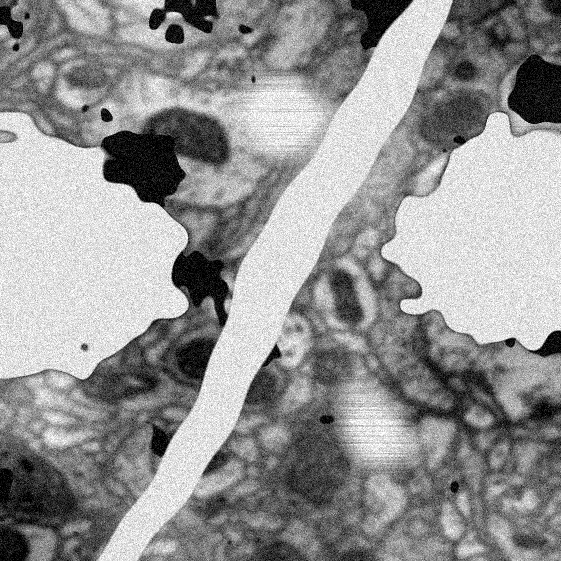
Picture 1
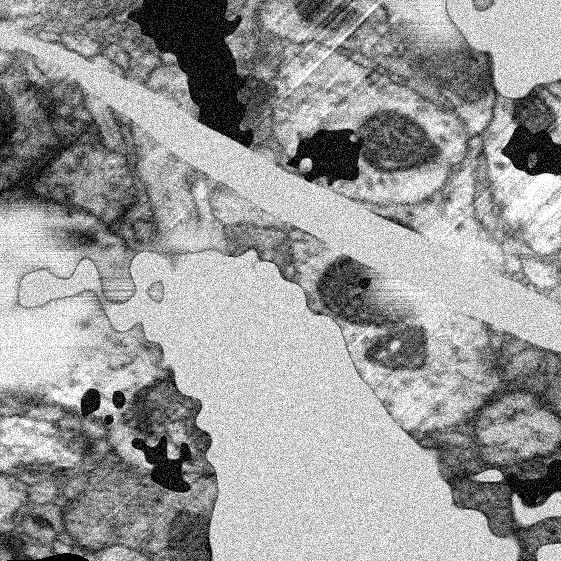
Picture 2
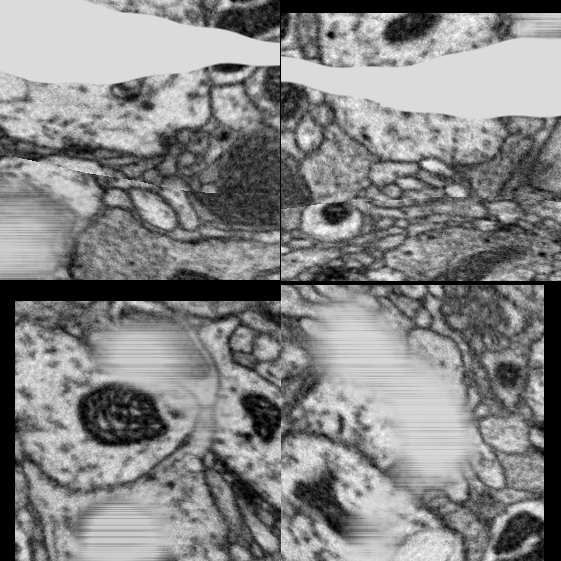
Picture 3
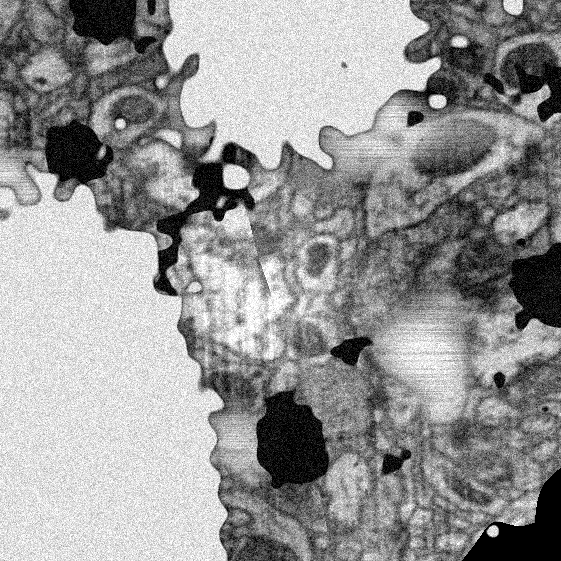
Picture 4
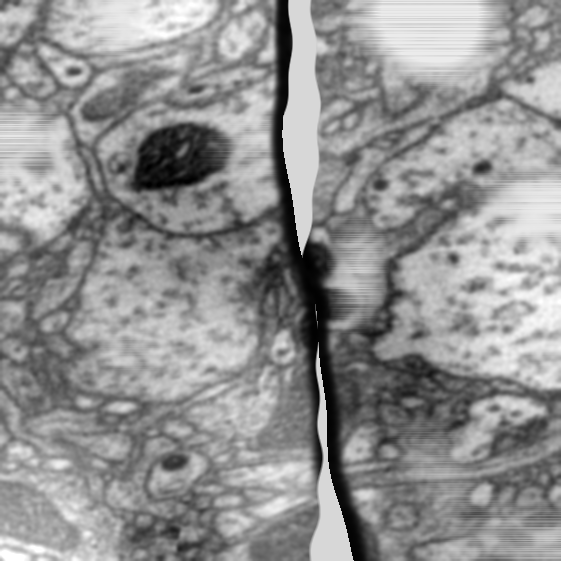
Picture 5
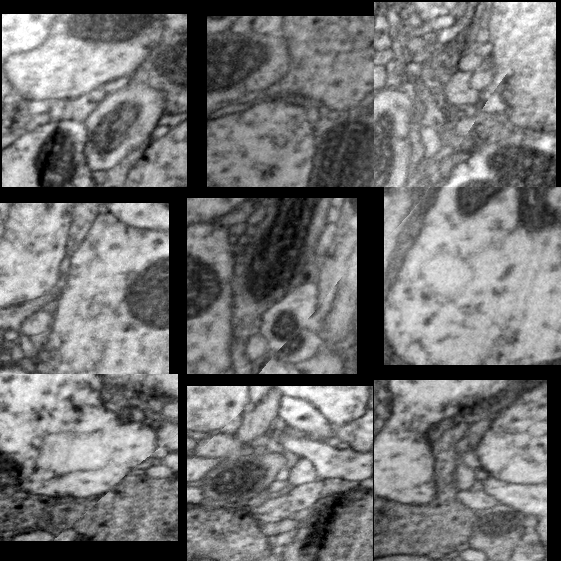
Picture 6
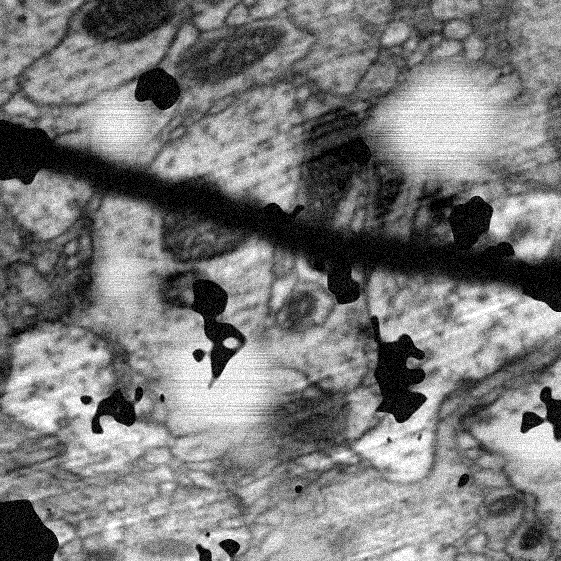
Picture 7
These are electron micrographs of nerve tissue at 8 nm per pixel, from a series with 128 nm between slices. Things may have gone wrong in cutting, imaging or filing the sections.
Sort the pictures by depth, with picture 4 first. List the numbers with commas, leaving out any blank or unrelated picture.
4, 1, 5, 3, 2, 7, 6

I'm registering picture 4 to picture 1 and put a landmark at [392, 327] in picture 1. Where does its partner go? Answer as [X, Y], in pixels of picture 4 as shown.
[365, 297]

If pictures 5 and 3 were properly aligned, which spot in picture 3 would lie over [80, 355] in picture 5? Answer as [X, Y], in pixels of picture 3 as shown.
[469, 44]

